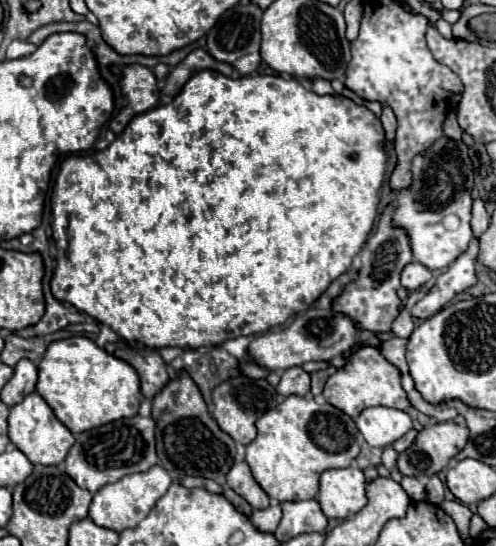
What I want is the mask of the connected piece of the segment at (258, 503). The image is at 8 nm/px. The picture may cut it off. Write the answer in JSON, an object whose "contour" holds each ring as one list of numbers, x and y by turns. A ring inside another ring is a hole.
{"contour":[[237,462,229,474,227,474,227,484,233,492,243,496,253,508,263,510,269,506,269,496,261,490,261,486,255,482,249,466,245,462]]}

